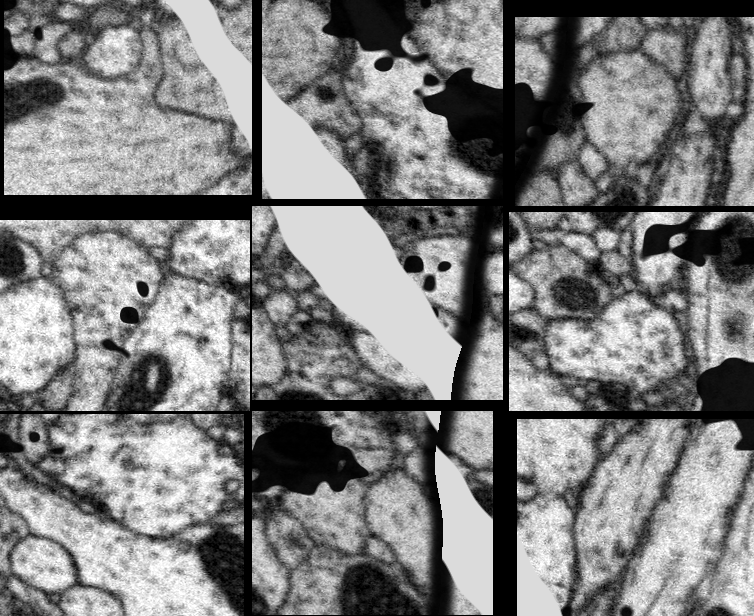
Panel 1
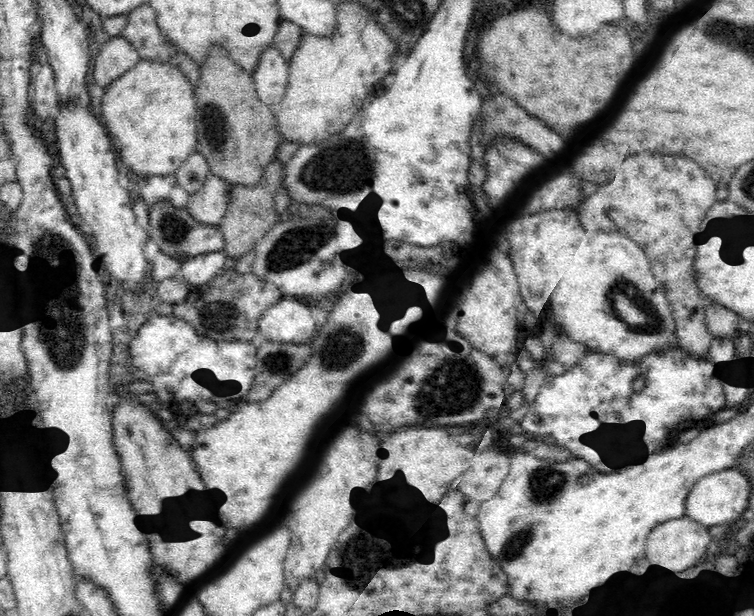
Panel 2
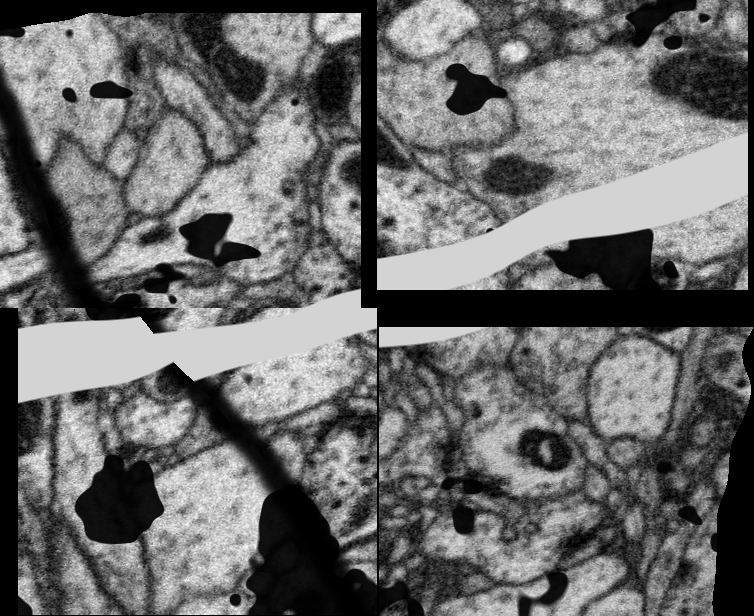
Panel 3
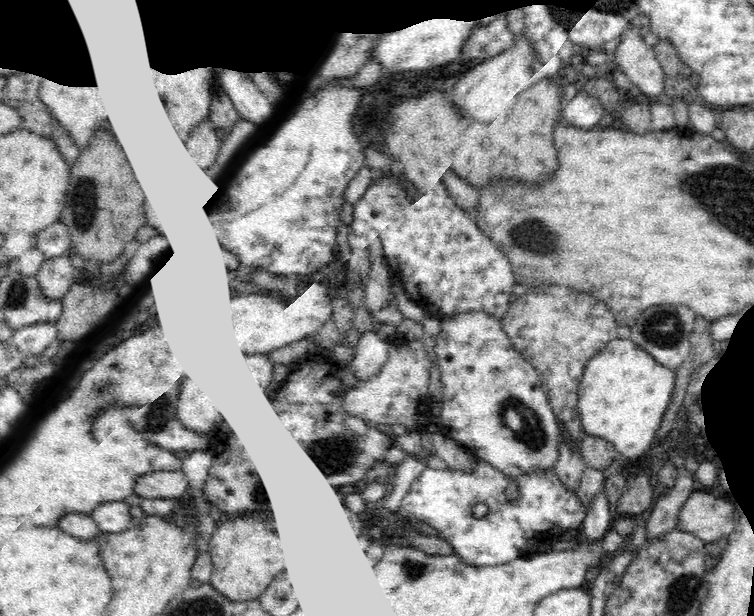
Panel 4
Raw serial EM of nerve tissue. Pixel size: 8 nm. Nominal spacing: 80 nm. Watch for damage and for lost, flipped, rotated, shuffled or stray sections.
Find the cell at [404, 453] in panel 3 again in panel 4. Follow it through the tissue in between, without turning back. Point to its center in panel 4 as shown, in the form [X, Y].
[390, 399]

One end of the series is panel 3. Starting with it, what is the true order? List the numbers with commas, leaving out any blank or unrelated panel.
3, 4, 2, 1

